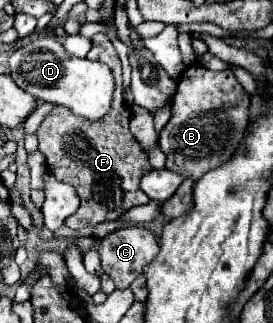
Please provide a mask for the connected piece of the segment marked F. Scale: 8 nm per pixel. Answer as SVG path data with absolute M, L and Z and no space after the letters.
M105 33L93 35L91 43L93 47L87 53L87 59L95 59L109 65L117 83L111 113L103 117L103 121L87 121L83 117L75 117L73 113L69 113L69 109L53 107L37 129L39 151L45 155L51 175L57 181L73 185L79 193L81 207L65 221L65 225L71 229L83 229L87 225L93 227L105 221L117 221L131 207L149 203L149 197L143 195L139 189L139 177L151 171L151 165L147 161L147 153L137 145L137 141L129 133L131 109L121 95L121 61Z

